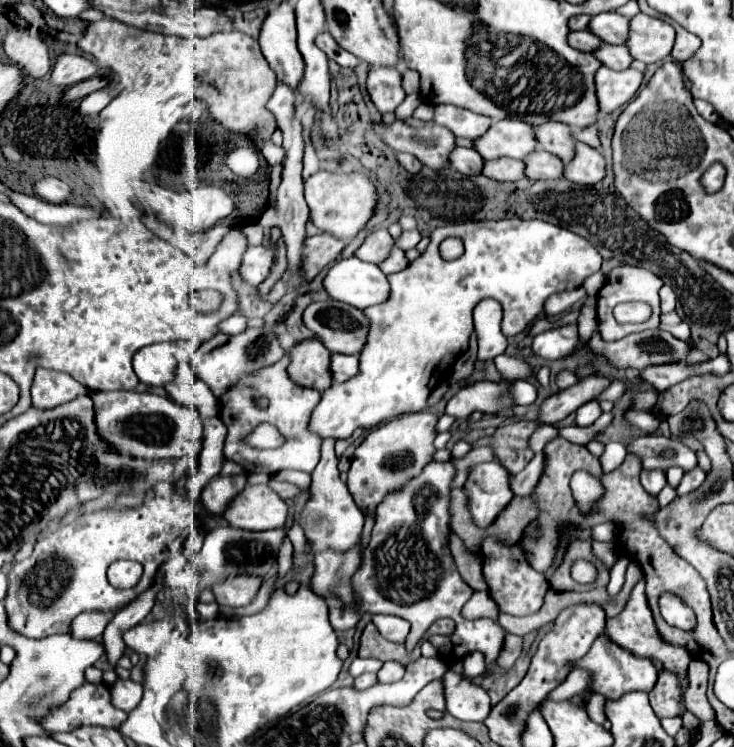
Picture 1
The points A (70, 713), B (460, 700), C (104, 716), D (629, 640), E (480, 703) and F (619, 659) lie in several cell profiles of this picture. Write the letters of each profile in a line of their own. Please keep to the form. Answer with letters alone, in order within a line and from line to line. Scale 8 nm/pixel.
A C
B E
D
F

